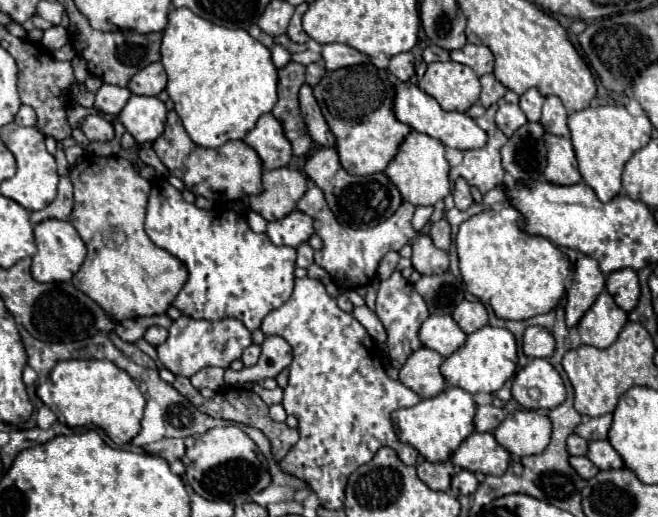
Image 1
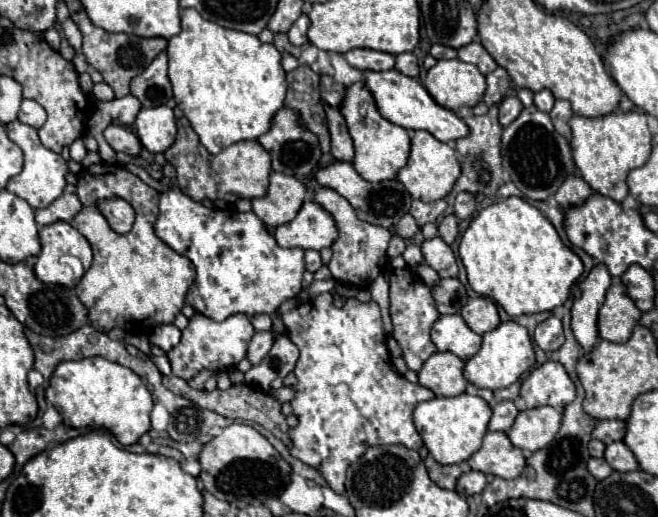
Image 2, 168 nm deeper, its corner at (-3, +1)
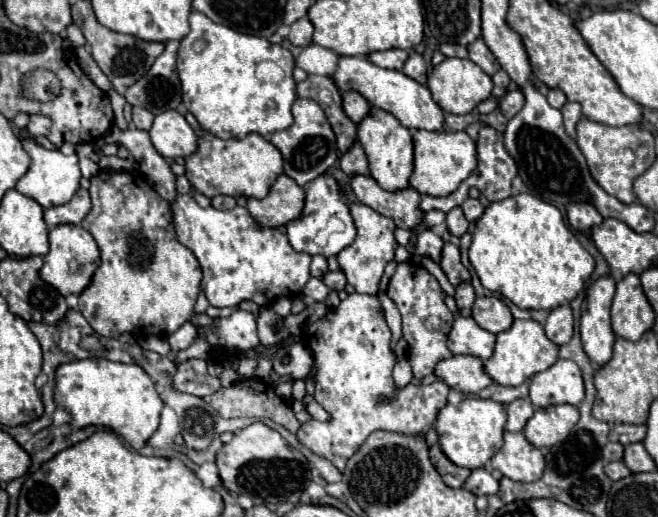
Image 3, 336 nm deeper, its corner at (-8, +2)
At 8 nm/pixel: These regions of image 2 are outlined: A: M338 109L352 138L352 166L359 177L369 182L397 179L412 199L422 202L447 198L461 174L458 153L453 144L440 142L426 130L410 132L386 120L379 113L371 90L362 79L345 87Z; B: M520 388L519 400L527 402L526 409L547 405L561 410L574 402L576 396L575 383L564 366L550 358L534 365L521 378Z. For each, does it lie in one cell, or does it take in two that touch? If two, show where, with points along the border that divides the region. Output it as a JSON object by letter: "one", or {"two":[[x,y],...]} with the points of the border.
{"A":{"two":[[411,132],[409,134],[408,157],[398,170],[396,178]]},"B":"one"}

